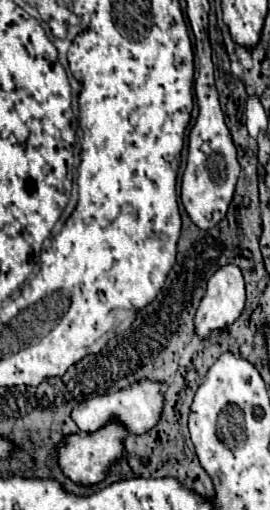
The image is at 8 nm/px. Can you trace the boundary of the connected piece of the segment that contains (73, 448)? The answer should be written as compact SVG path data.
M115 420L109 422L105 428L97 430L95 434L73 434L65 440L65 444L61 444L59 448L59 464L65 476L69 476L73 482L77 484L85 484L85 486L93 486L97 482L101 482L109 470L109 466L125 456L125 448L123 448L123 438L127 436L125 428L121 424L117 424Z

